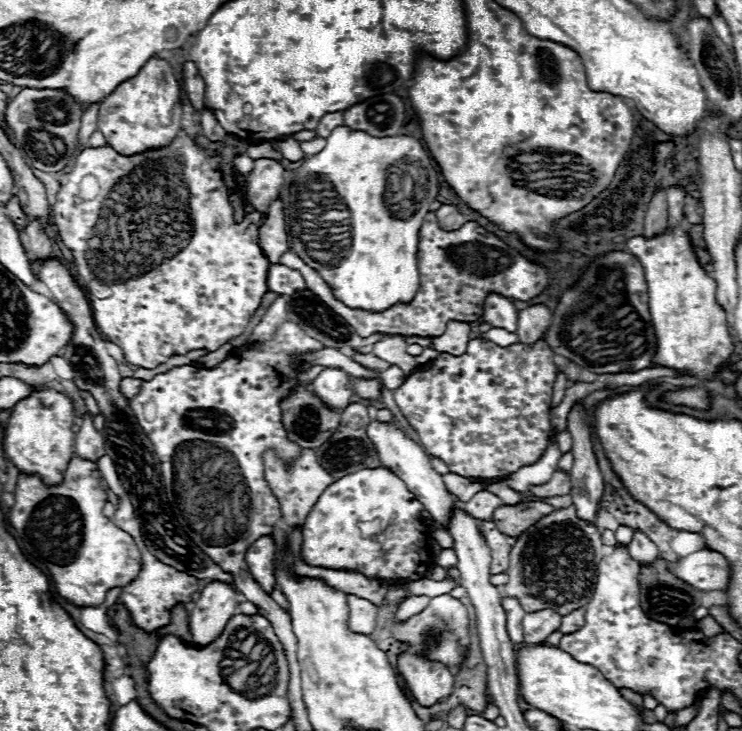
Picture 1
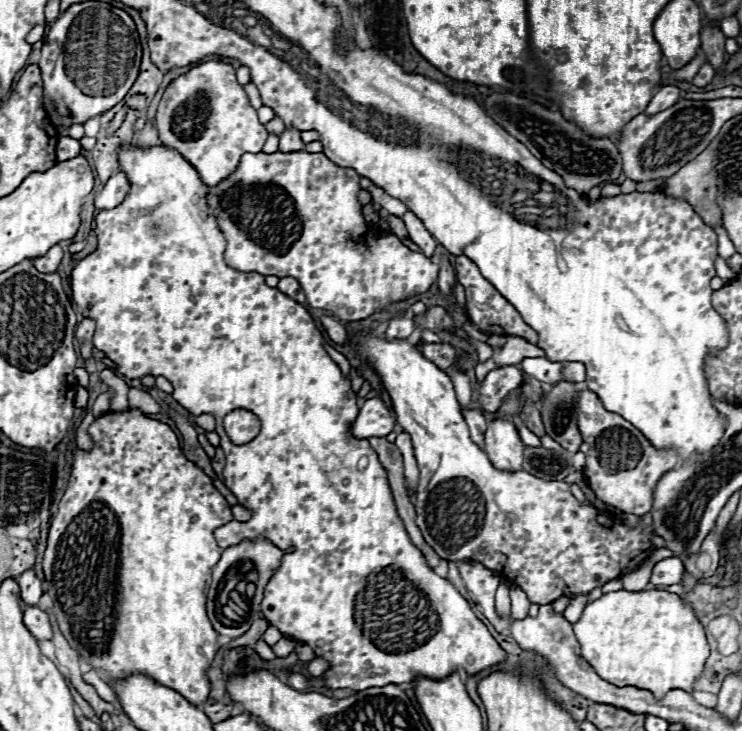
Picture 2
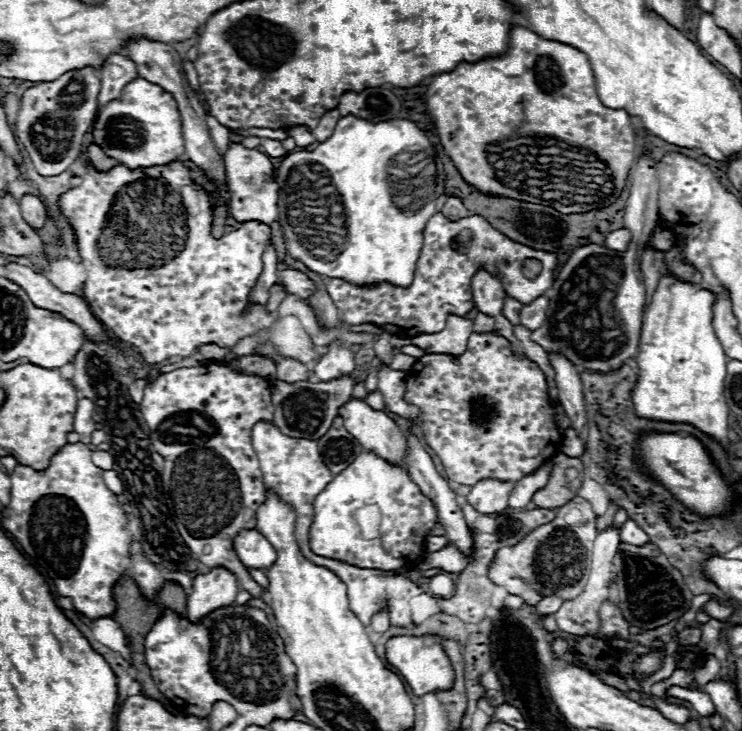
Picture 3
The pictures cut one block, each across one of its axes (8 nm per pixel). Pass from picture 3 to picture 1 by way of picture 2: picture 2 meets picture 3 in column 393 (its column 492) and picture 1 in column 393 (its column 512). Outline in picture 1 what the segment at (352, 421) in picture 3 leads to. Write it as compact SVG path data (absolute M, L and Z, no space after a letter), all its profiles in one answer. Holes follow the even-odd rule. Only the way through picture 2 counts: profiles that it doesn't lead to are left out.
M370 422L366 428L366 434L370 434L370 440L374 442L378 456L382 458L382 464L390 470L394 470L404 482L406 486L410 486L410 490L416 494L416 498L426 506L426 510L430 512L430 516L434 518L434 522L438 522L444 530L450 526L452 520L452 510L462 506L462 502L444 486L442 476L430 466L426 452L410 438L404 436L404 432L400 428L396 428L394 424L382 424L382 422Z

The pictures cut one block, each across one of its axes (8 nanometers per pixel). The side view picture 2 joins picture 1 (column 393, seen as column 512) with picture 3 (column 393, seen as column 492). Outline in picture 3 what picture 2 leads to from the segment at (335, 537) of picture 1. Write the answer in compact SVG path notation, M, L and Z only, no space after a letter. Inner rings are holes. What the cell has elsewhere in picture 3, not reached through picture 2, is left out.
M372 452L360 454L314 500L314 520L308 532L310 550L318 556L342 560L360 568L400 570L418 564L424 556L428 530L438 522L434 504L420 492L410 476ZM374 508L380 516L382 536L366 540L356 524L356 510Z

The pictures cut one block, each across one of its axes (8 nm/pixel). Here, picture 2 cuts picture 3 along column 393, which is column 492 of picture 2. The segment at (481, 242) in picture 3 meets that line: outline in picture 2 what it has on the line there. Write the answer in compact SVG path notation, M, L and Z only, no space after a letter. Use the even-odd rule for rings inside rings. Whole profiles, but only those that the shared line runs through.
M458 256L456 258L456 274L458 274L458 282L466 290L466 306L468 306L468 316L470 316L472 324L476 324L486 334L512 334L512 336L520 336L532 344L538 342L536 332L528 324L524 324L522 318L516 318L514 306L508 300L502 300L500 292L496 292L496 288L478 272L478 268L472 260Z

